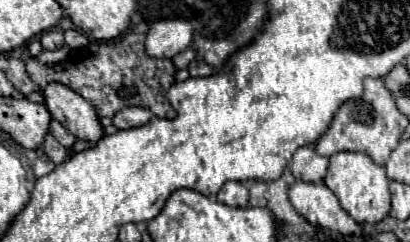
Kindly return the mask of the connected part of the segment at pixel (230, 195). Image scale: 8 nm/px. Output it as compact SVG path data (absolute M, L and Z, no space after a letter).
M227 181L221 191L217 193L217 201L225 203L229 207L247 207L249 203L249 191L243 183L237 181Z

